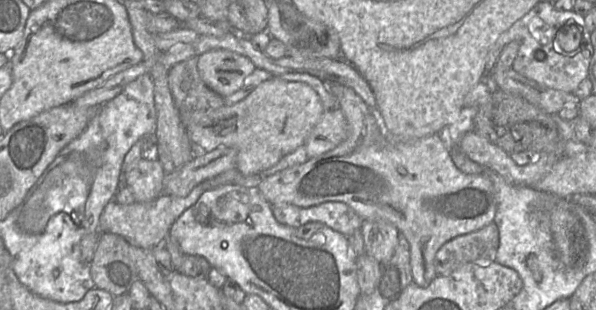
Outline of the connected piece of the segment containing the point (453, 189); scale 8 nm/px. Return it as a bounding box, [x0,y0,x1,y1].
[258,81,497,287]

